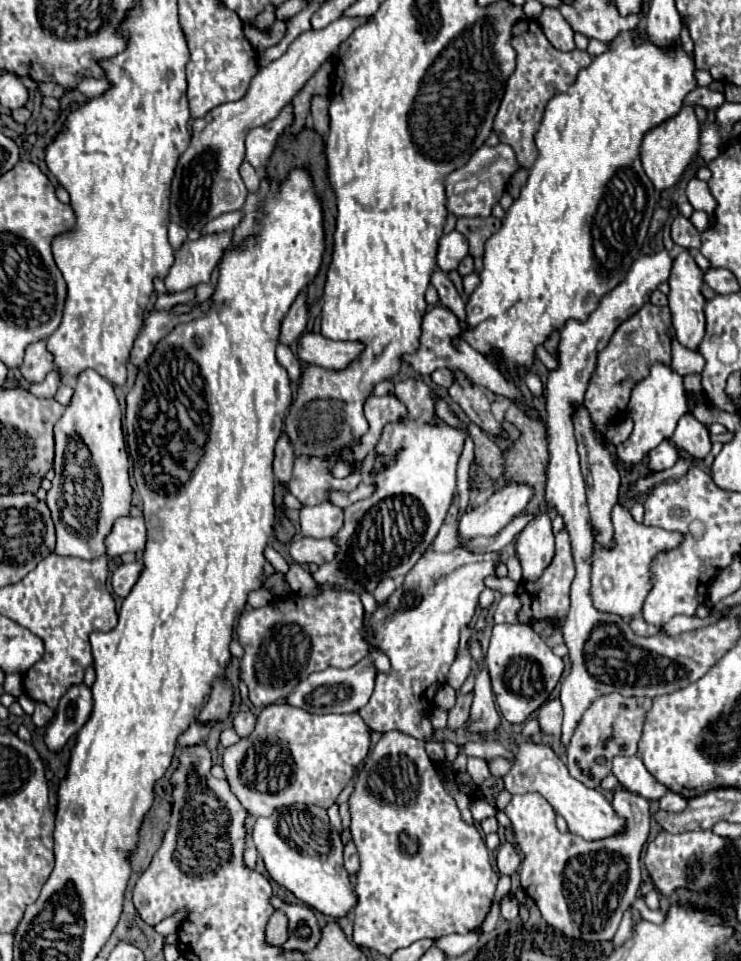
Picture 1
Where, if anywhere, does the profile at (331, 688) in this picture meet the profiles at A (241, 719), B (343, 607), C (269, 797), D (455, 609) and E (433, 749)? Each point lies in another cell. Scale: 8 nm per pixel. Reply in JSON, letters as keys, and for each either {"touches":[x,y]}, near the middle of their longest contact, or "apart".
{"A":"apart","B":{"touches":[325,669]},"C":{"touches":[318,713]},"D":{"touches":[372,693]},"E":"apart"}

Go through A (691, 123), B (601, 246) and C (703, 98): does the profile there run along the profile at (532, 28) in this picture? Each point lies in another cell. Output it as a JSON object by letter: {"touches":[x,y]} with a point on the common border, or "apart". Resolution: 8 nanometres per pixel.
{"A":"apart","B":{"touches":[546,106]},"C":"apart"}

